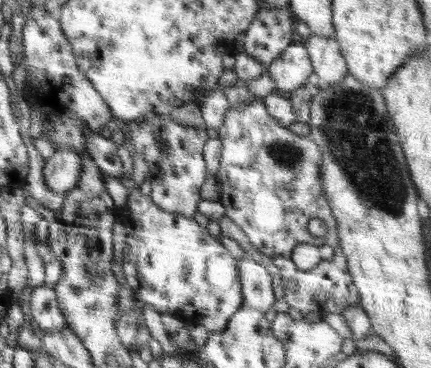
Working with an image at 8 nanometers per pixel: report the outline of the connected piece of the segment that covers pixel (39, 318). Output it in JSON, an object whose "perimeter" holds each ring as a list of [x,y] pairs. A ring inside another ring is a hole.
{"perimeter":[[[38,286],[30,295],[30,313],[40,331],[59,331],[65,327],[65,318],[58,308],[56,293],[52,288]]]}

